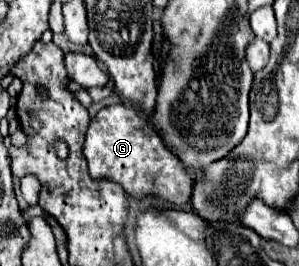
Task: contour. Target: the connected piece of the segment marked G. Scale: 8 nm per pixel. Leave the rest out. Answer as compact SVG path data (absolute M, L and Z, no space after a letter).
M112 105L98 111L90 121L84 141L84 157L94 179L110 179L124 187L128 195L158 195L174 205L184 205L192 197L194 179L184 171L182 161L166 147L156 129L130 105Z

